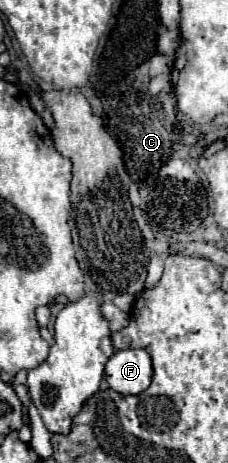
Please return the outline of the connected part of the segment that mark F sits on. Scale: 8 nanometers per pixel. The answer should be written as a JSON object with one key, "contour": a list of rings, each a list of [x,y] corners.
{"contour":[[[120,350],[106,364],[106,382],[128,396],[144,392],[152,382],[152,360],[146,350]]]}

